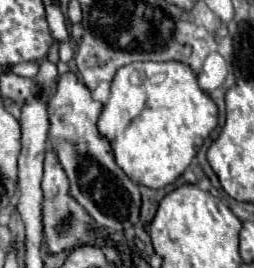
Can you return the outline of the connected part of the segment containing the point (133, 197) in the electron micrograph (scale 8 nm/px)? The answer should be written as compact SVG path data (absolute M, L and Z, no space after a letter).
M66 72L54 96L48 100L50 114L50 148L58 154L64 172L70 178L72 196L88 210L98 226L110 232L124 232L140 220L140 190L114 162L112 146L98 132L96 122L102 112L102 104L94 102L90 90L78 82L72 72Z

